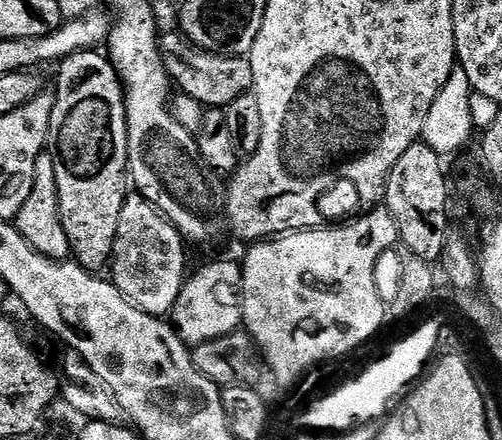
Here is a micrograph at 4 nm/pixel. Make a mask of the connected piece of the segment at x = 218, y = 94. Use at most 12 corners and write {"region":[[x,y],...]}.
{"region":[[182,33],[159,51],[172,83],[204,108],[253,87],[250,57],[206,54]]}

